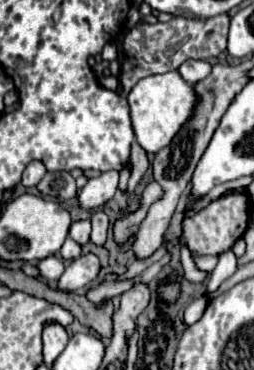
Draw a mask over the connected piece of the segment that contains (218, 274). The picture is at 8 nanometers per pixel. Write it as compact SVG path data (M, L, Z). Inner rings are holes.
M225 251L219 255L219 263L217 267L211 271L209 281L207 281L207 293L215 291L229 275L233 275L237 269L237 257L233 255L233 251Z

